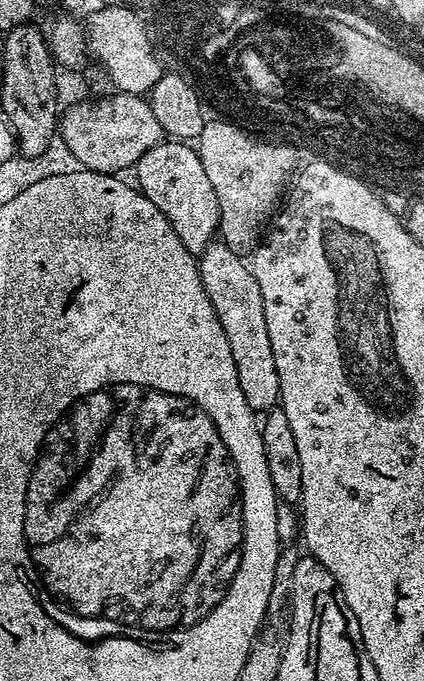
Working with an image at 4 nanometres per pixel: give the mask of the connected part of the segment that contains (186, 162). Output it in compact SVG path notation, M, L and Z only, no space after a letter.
M171 138L161 140L158 146L146 150L146 154L138 158L135 172L135 183L140 191L150 198L150 202L154 202L154 206L158 206L158 210L162 210L166 222L174 226L174 234L178 234L188 252L199 254L217 239L220 230L218 197L191 143Z

